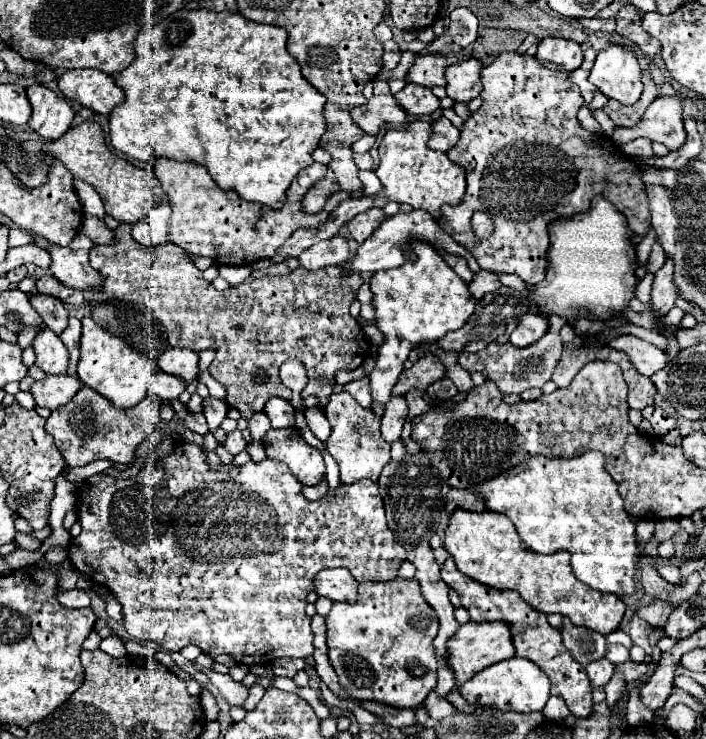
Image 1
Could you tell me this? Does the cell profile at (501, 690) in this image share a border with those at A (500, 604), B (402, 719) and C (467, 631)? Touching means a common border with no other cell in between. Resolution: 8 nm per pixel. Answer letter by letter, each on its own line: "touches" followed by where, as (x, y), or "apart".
A: touches (538, 668)
B: apart
C: touches (486, 666)

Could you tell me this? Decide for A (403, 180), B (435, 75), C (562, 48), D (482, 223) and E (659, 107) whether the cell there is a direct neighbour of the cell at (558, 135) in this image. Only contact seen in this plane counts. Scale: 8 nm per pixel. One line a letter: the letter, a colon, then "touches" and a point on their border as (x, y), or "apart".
A: touches (465, 184)
B: apart
C: touches (548, 67)
D: touches (490, 218)
E: touches (613, 142)

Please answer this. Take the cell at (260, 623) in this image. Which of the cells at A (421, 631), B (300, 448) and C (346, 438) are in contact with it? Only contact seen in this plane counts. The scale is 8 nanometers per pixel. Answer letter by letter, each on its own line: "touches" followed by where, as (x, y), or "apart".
A: touches (378, 580)
B: touches (288, 468)
C: touches (359, 480)

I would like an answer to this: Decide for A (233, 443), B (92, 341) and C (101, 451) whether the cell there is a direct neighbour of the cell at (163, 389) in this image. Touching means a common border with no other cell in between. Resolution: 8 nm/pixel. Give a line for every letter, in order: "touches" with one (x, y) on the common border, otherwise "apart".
A: apart
B: touches (151, 381)
C: touches (155, 395)

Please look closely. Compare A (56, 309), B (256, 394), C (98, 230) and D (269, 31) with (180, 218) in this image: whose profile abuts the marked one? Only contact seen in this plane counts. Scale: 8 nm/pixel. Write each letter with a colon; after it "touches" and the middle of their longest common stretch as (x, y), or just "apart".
A: apart
B: touches (180, 248)
C: apart
D: touches (212, 179)

